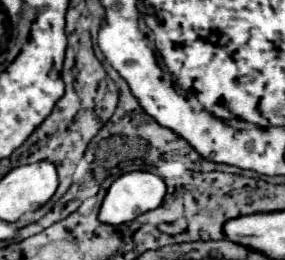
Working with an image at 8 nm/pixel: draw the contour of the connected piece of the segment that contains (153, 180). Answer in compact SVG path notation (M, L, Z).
M130 172L116 178L100 208L100 222L120 226L162 204L166 184L152 172Z

